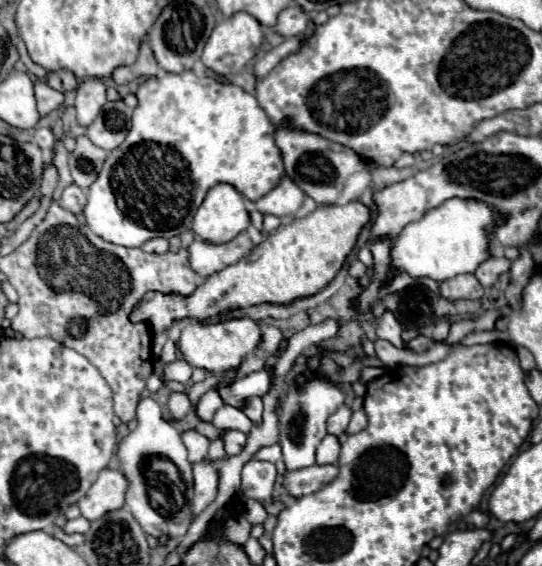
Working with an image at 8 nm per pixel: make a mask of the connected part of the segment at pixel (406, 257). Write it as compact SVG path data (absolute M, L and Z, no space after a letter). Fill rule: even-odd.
M450 198L438 208L428 210L418 222L410 222L398 234L390 248L390 274L410 274L412 278L432 278L436 282L458 274L474 274L474 270L490 258L492 234L506 224L506 216L490 204L474 198Z

